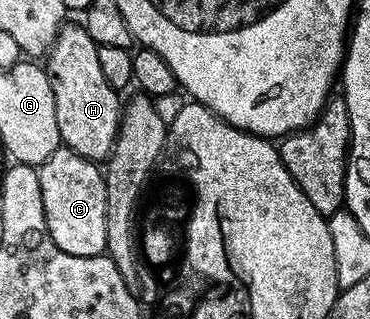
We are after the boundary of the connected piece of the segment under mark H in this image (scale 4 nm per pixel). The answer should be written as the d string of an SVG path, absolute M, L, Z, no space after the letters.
M64 24L45 54L45 68L55 96L60 142L77 155L96 163L110 157L119 133L121 97L109 83L105 71L101 71L99 46L82 24Z

